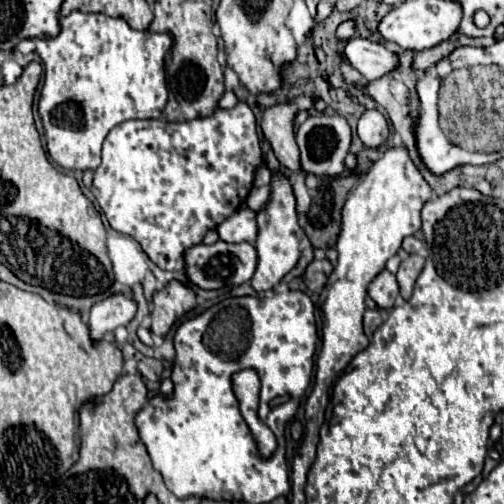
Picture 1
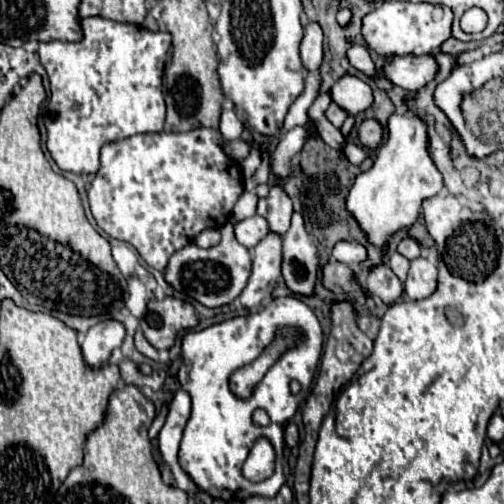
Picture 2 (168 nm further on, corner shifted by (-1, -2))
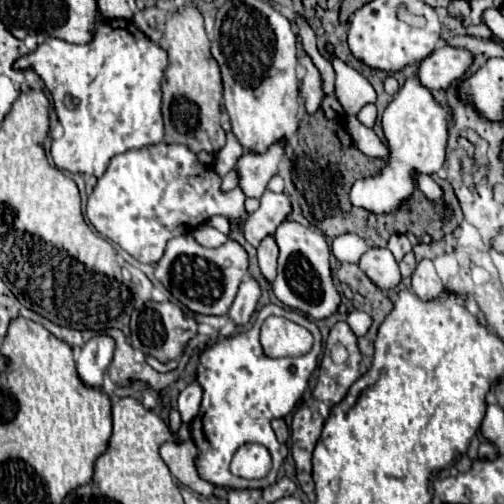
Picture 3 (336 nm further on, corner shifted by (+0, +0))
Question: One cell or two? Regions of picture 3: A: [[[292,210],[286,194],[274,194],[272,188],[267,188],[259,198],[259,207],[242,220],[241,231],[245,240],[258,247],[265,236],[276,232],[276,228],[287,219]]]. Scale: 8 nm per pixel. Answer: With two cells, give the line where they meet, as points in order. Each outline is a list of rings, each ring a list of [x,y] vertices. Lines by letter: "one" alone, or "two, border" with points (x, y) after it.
A: one

